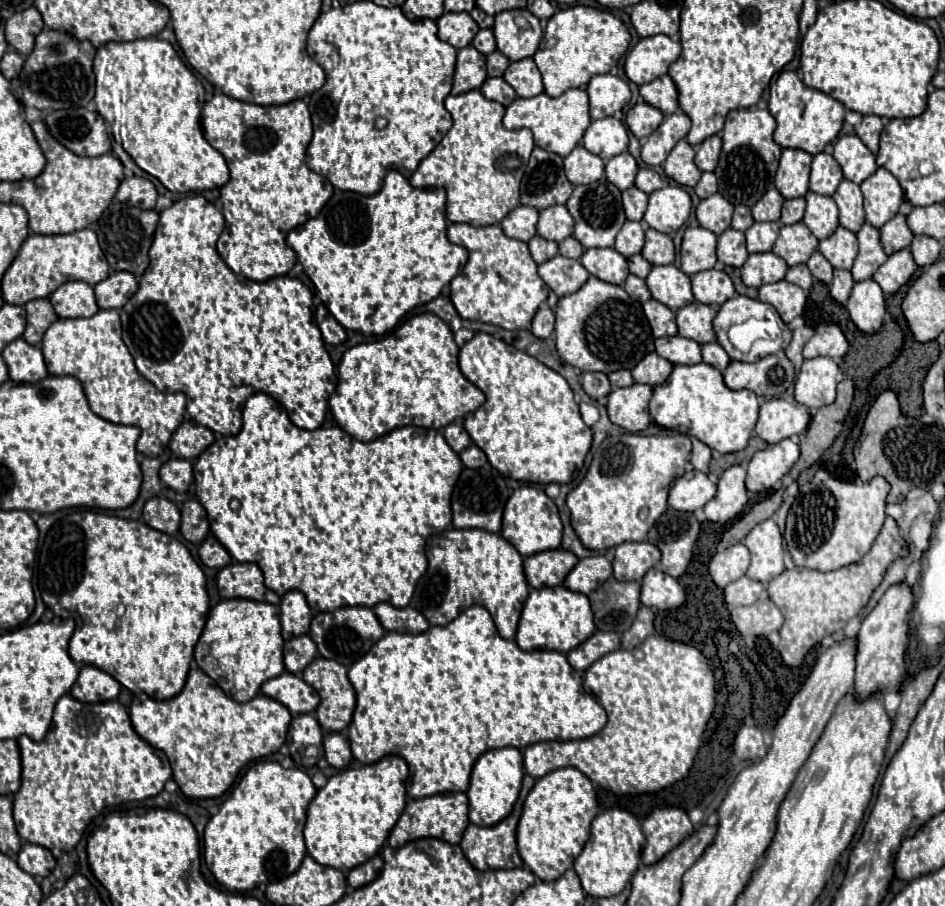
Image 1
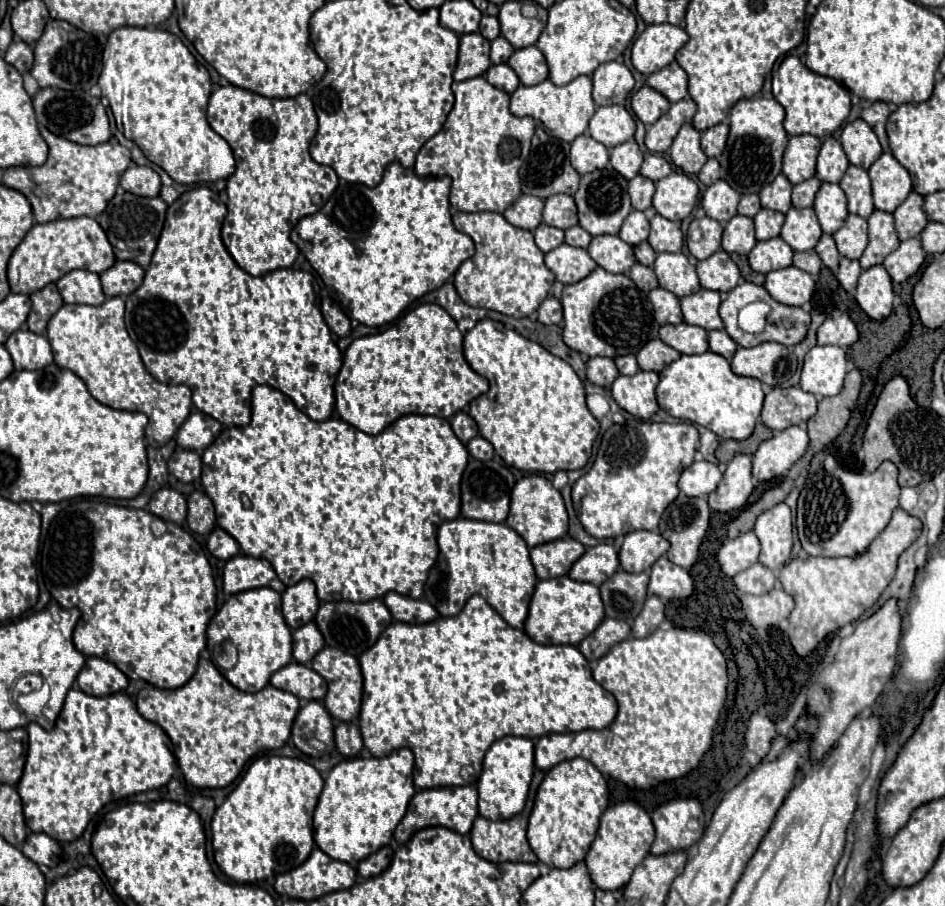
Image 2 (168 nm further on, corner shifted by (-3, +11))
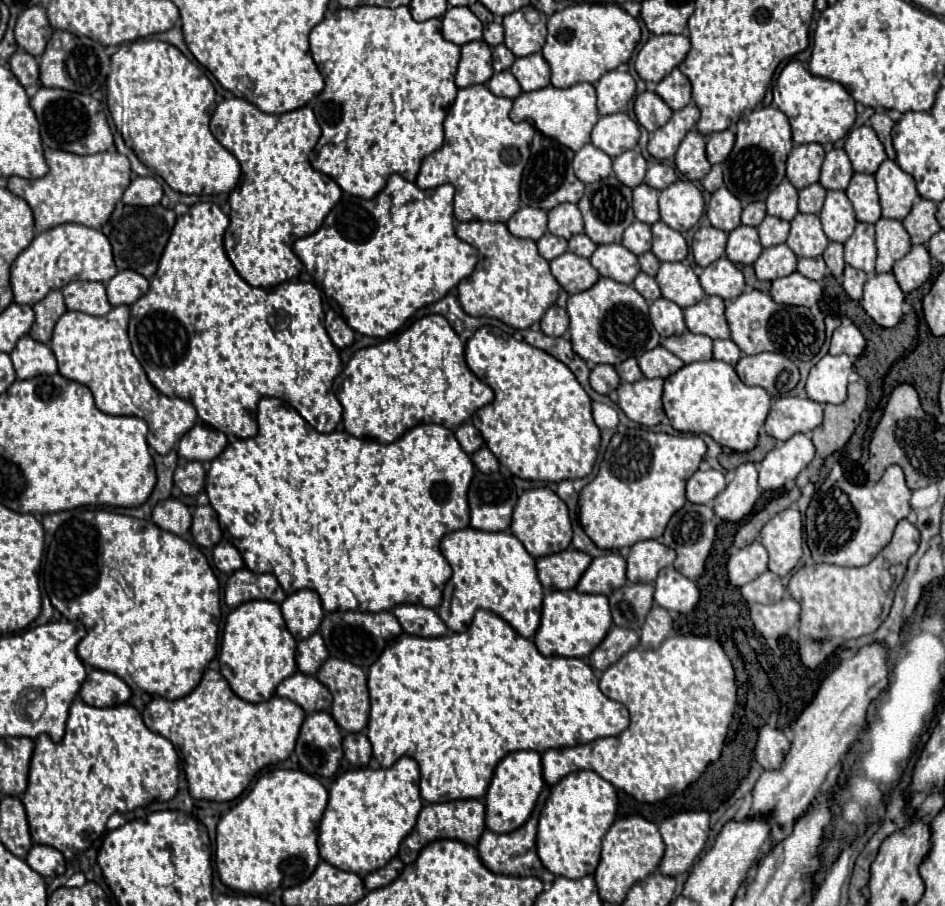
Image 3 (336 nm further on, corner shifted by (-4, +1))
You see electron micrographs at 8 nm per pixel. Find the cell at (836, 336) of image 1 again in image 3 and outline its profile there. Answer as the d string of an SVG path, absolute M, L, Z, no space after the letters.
M854 324L838 326L832 334L830 354L848 354L852 360L856 360L862 354L864 346L866 346L866 340Z

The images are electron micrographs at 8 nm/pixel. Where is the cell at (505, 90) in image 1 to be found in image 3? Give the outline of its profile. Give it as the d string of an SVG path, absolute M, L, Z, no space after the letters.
M504 70L504 72L494 74L494 76L488 80L488 88L490 88L496 96L506 96L506 98L510 98L510 100L514 100L514 98L522 92L518 80L512 76L510 70Z

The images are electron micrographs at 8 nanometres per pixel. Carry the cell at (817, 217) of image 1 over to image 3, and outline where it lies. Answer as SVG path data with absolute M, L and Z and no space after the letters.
M828 192L822 212L820 212L822 228L828 240L846 242L856 226L854 208L844 192Z

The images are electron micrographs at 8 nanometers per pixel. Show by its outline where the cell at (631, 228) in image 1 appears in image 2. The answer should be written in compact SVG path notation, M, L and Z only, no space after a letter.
M631 210L631 214L625 218L619 238L625 240L631 246L637 246L641 242L645 242L649 236L649 220L645 218L643 212L639 210Z

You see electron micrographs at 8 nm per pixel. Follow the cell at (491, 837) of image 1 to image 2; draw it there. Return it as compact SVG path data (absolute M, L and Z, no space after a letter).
M535 770L527 797L527 802L523 812L519 812L517 816L509 818L509 820L487 820L483 816L479 816L473 824L473 830L471 830L471 842L473 842L473 848L475 852L489 860L489 862L495 862L495 864L501 864L501 862L537 862L537 856L533 854L529 842L527 842L527 836L525 836L525 830L527 830L527 822L529 822L529 814L533 808L535 796L537 790L545 777L545 772Z

